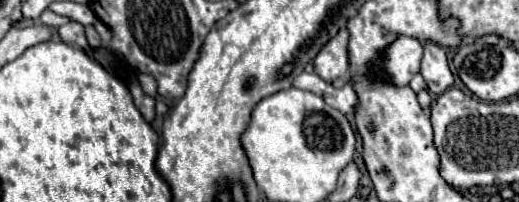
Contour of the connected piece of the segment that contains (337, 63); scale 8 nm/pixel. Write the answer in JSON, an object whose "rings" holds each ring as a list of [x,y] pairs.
{"rings":[[[341,28],[337,32],[335,38],[331,38],[321,52],[317,54],[317,58],[313,60],[315,64],[315,72],[325,80],[325,82],[333,82],[337,78],[345,78],[349,74],[349,38],[351,34]]]}

